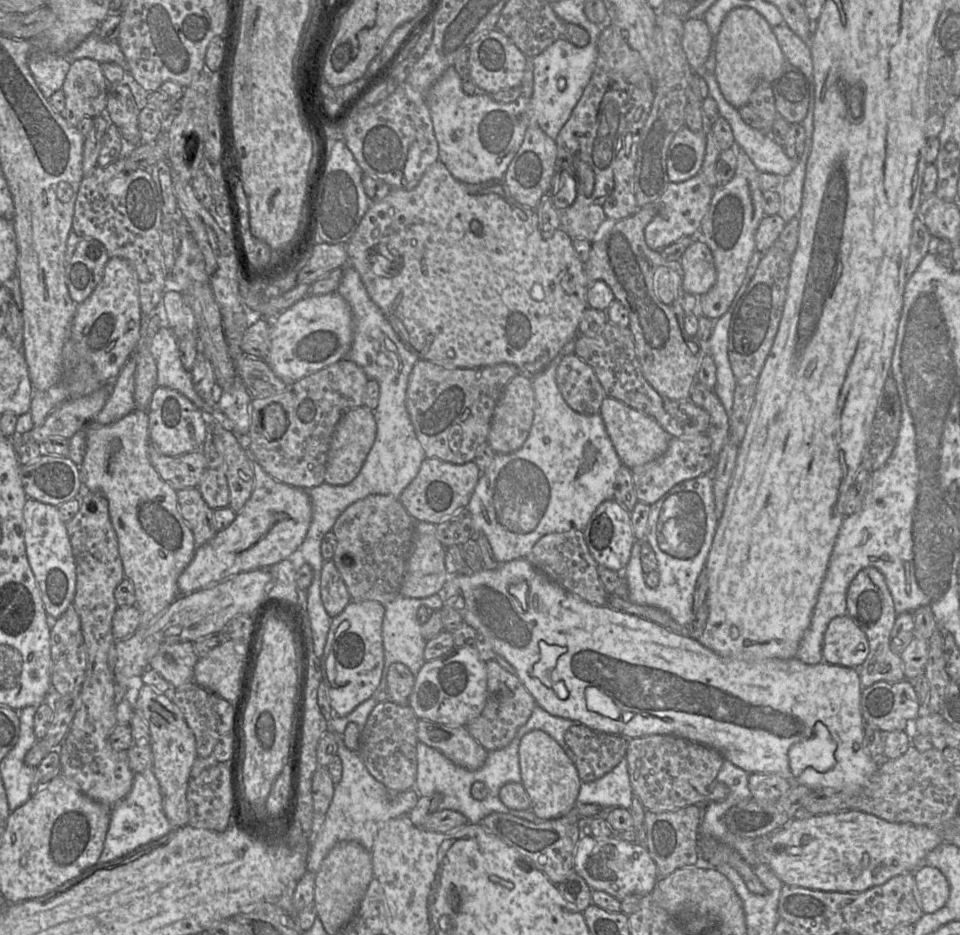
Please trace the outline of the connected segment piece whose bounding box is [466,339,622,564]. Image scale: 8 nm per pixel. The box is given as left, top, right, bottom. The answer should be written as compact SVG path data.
M571 339L559 352L559 354L549 363L549 365L532 379L532 386L535 396L534 418L529 435L520 449L507 454L495 454L491 465L480 474L471 499L466 506L472 515L472 525L475 534L484 534L492 548L496 560L502 564L517 559L525 559L533 546L543 536L551 533L568 532L570 530L583 531L587 526L593 512L605 500L614 498L614 482L616 473L622 462L618 457L610 437L605 429L602 417L599 413L593 415L582 415L574 411L564 400L557 382L556 371L561 359L568 354L574 353L576 339Z

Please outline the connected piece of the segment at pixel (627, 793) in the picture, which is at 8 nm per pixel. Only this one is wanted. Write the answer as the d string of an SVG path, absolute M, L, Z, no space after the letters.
M626 758L598 780L582 782L576 804L596 804L603 809L632 805L633 791Z

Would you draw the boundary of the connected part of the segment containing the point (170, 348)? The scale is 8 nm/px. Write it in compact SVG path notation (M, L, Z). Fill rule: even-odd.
M168 325L152 338L150 351L157 366L157 386L178 391L206 416L213 414L217 405L208 405L194 390L191 373L184 369L180 359L178 338Z

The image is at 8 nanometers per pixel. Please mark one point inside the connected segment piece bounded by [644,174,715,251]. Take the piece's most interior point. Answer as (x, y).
(681, 208)

